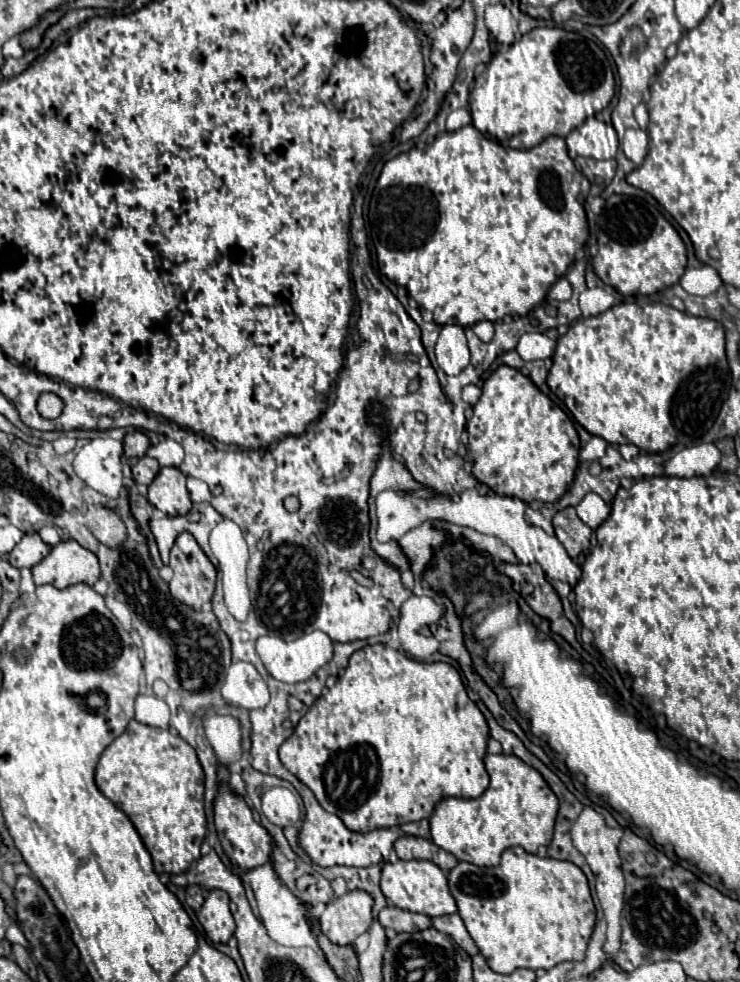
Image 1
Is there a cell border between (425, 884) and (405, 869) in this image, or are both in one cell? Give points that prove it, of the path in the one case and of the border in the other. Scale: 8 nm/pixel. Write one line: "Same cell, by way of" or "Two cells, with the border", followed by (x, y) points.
Same cell, by way of (414, 877)

